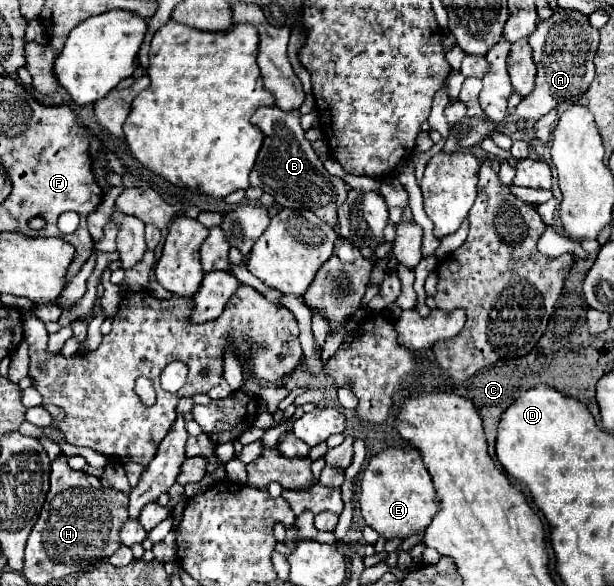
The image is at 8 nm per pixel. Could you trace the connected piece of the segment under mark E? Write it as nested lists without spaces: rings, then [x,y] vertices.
[[[389,447],[371,457],[361,477],[359,505],[365,523],[385,539],[395,535],[405,539],[413,533],[425,531],[437,513],[437,503],[431,475],[423,465],[421,453],[413,447]]]

